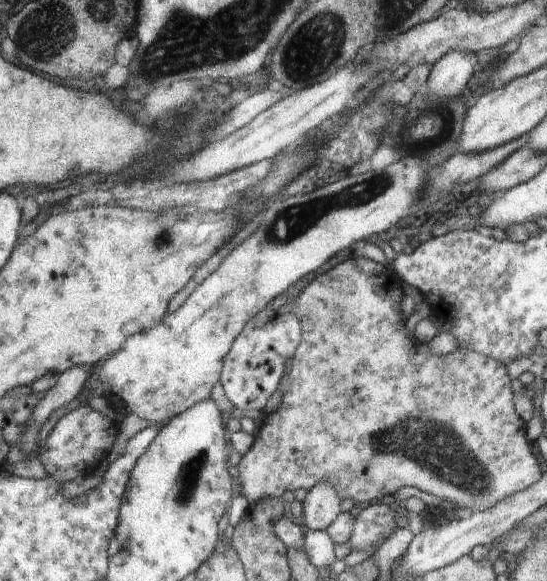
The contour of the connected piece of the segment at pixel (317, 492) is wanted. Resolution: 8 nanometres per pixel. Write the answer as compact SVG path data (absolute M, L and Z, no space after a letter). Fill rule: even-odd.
M321 483L319 486L313 487L307 493L306 499L303 501L303 517L305 520L302 526L307 530L322 531L327 530L327 527L340 515L341 499L334 491L334 488L327 483Z

